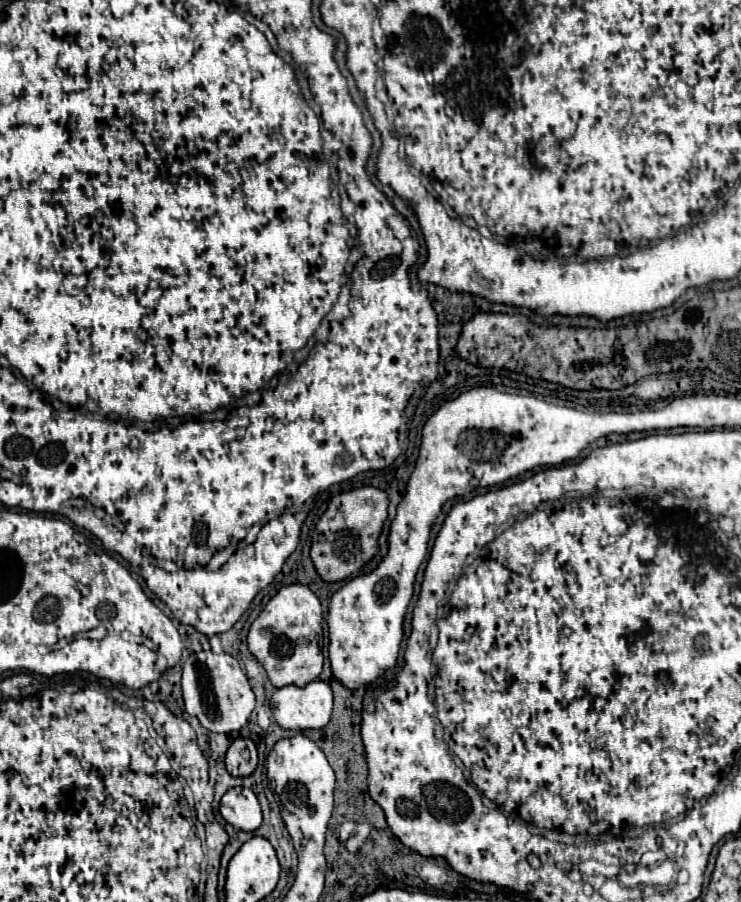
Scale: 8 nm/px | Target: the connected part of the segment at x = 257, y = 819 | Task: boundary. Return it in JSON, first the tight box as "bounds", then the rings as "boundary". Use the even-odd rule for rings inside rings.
{"bounds":[220,787,262,831],"boundary":[[[232,787],[220,801],[220,815],[240,831],[256,831],[262,823],[262,809],[256,793],[246,787]]]}

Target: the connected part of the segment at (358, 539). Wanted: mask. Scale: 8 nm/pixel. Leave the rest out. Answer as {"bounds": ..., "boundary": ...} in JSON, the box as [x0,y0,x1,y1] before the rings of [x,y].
{"bounds":[310,487,388,581],"boundary":[[[358,487],[336,495],[312,535],[310,557],[324,581],[342,581],[362,569],[378,553],[378,537],[388,517],[388,497],[376,487]]]}

